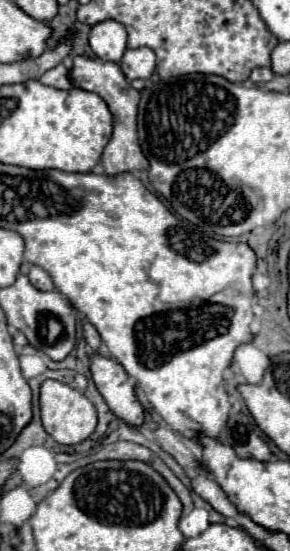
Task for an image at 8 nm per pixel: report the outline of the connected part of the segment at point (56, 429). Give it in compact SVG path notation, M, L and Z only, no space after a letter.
M44 380L40 386L40 414L46 432L60 444L80 444L84 442L98 426L98 414L94 404L78 390L58 380Z

